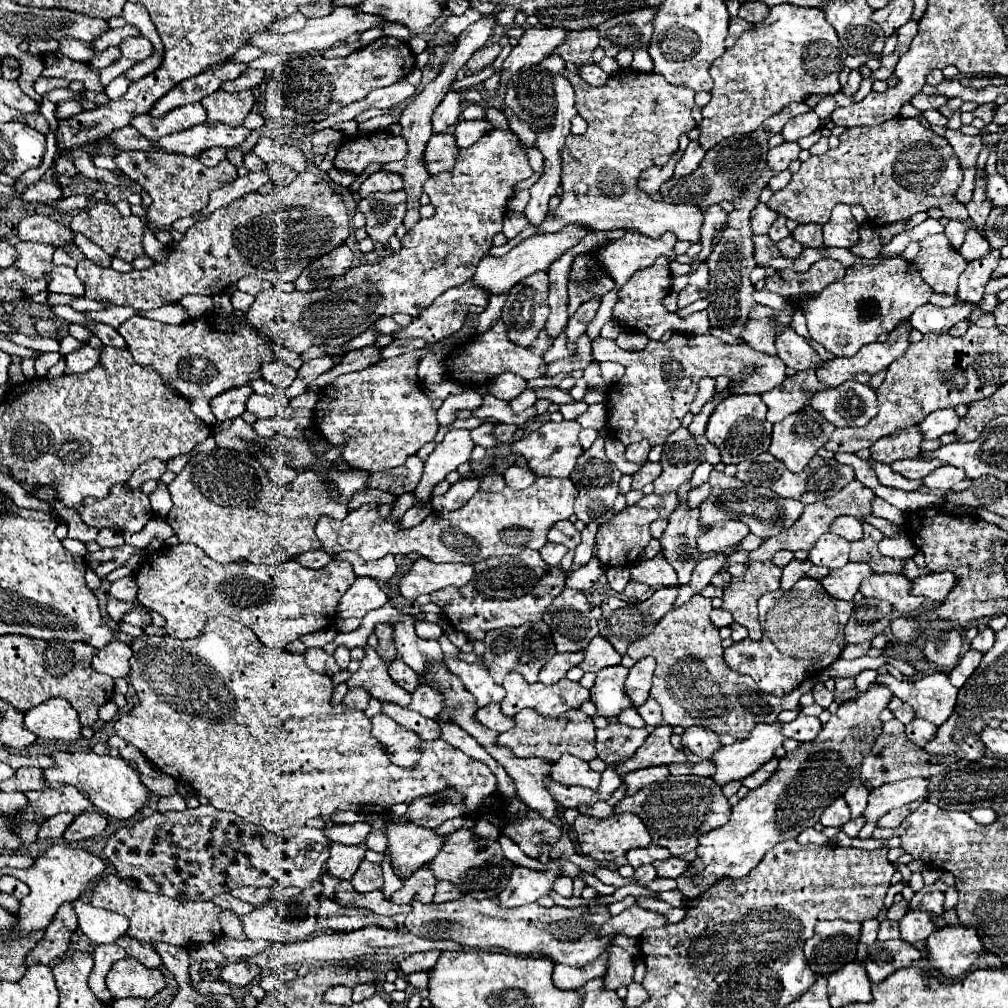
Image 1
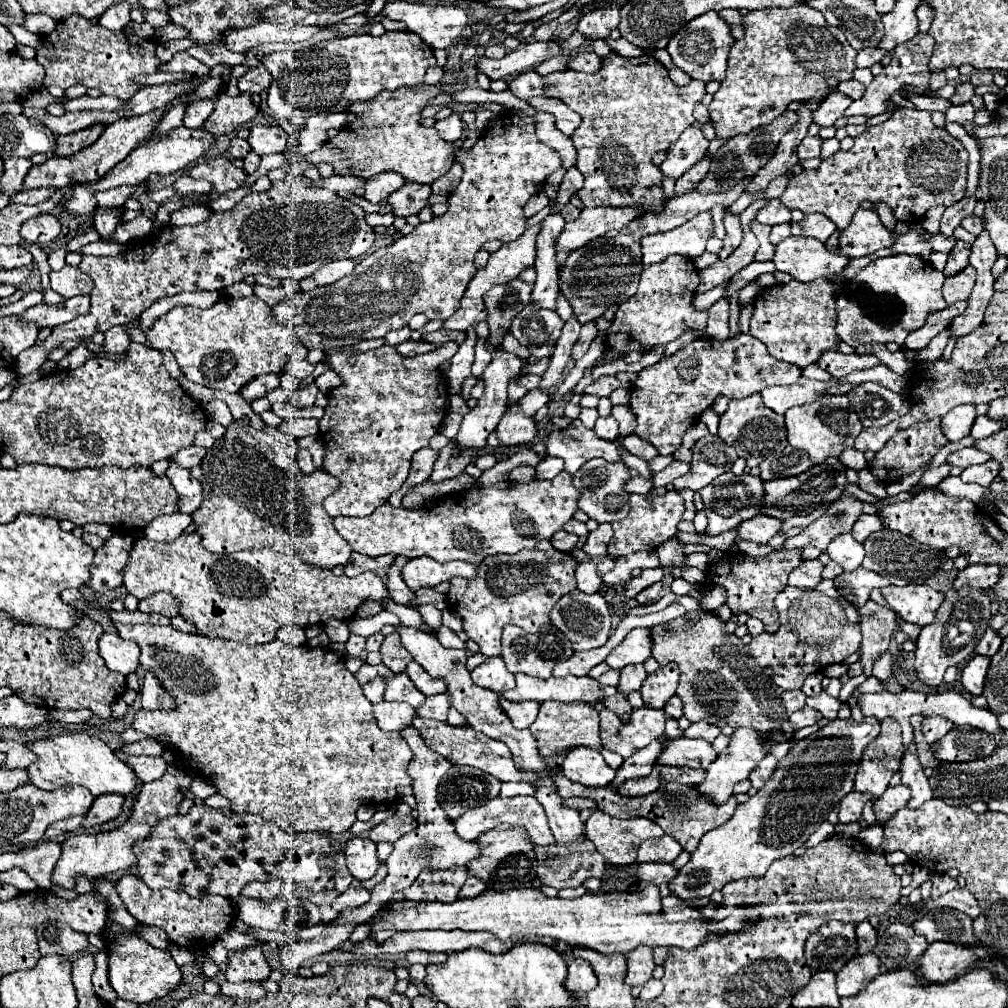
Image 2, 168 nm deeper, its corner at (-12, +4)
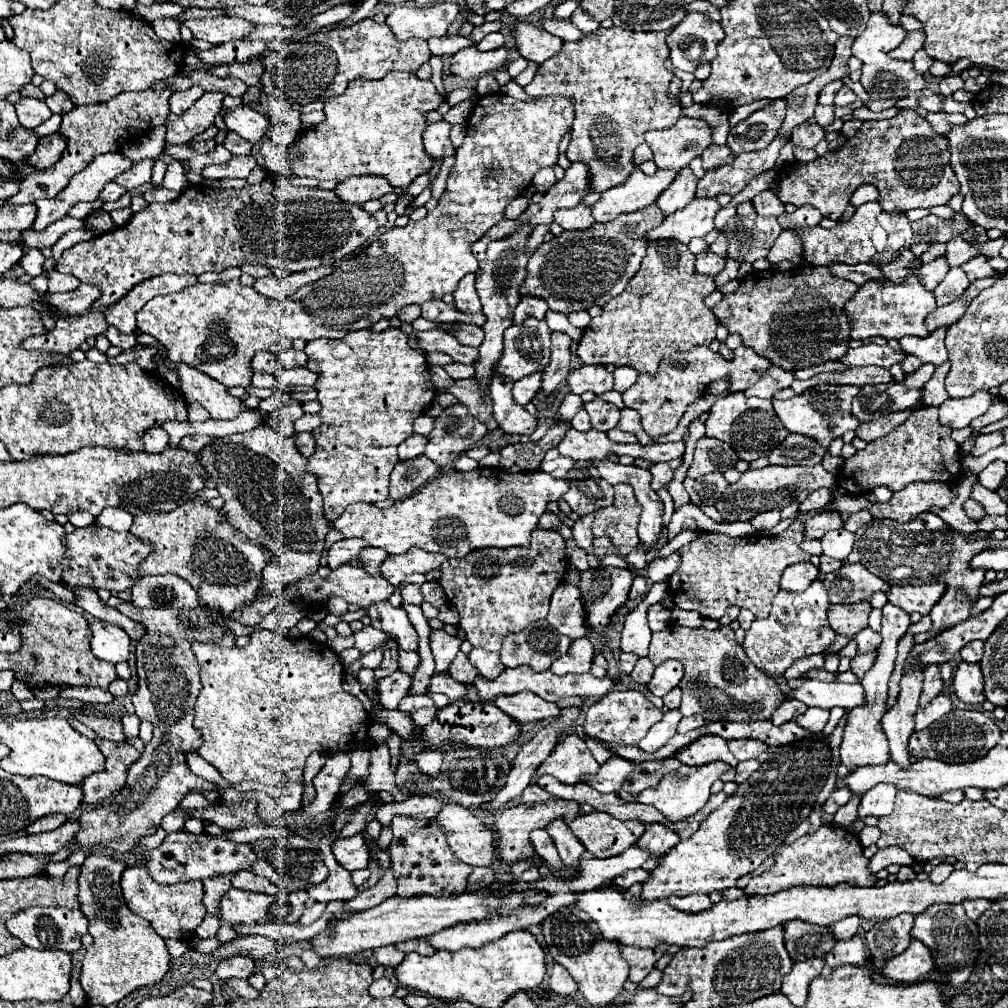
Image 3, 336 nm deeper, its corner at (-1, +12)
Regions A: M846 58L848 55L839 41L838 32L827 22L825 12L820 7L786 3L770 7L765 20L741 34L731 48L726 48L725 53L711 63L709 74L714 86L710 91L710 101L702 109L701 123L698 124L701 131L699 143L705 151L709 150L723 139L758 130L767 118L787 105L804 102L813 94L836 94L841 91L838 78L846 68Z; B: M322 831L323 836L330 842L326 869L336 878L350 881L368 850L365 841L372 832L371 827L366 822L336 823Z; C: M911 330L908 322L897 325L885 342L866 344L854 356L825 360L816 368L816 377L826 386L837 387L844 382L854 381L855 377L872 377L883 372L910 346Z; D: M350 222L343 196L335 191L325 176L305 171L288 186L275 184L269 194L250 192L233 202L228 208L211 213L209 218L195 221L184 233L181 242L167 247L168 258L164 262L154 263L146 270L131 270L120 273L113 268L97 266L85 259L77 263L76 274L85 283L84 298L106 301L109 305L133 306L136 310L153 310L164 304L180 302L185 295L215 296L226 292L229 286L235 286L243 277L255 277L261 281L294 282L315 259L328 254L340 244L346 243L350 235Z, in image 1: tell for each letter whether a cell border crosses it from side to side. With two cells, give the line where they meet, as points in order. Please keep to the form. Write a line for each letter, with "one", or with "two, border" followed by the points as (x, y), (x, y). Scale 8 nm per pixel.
A: one
B: two, border (330, 843), (347, 844), (364, 843)
C: one
D: one

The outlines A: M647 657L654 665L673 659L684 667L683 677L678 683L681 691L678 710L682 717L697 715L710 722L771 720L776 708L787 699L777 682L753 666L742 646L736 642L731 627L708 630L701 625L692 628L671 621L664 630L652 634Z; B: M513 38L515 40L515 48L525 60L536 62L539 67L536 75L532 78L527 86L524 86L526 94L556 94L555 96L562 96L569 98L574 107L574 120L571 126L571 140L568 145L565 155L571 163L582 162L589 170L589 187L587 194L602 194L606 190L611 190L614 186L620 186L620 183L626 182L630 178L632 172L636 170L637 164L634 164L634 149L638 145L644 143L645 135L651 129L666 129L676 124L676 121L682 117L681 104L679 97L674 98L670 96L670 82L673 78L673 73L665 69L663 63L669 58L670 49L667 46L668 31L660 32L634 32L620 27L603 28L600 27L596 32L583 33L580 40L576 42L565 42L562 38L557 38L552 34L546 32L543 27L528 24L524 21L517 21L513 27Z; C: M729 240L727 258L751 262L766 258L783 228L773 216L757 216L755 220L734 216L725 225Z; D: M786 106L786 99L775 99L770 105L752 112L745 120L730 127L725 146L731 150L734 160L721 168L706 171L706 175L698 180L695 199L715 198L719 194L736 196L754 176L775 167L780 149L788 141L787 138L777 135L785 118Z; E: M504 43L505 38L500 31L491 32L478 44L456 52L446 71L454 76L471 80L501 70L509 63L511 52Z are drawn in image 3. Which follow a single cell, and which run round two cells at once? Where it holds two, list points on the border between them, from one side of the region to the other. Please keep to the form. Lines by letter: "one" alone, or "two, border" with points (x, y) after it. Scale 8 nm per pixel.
A: one
B: two, border (565, 42), (559, 52), (539, 65)
C: one
D: two, border (777, 135), (770, 143), (758, 151), (745, 151), (734, 157)
E: two, border (475, 44), (480, 50), (489, 50), (503, 46)

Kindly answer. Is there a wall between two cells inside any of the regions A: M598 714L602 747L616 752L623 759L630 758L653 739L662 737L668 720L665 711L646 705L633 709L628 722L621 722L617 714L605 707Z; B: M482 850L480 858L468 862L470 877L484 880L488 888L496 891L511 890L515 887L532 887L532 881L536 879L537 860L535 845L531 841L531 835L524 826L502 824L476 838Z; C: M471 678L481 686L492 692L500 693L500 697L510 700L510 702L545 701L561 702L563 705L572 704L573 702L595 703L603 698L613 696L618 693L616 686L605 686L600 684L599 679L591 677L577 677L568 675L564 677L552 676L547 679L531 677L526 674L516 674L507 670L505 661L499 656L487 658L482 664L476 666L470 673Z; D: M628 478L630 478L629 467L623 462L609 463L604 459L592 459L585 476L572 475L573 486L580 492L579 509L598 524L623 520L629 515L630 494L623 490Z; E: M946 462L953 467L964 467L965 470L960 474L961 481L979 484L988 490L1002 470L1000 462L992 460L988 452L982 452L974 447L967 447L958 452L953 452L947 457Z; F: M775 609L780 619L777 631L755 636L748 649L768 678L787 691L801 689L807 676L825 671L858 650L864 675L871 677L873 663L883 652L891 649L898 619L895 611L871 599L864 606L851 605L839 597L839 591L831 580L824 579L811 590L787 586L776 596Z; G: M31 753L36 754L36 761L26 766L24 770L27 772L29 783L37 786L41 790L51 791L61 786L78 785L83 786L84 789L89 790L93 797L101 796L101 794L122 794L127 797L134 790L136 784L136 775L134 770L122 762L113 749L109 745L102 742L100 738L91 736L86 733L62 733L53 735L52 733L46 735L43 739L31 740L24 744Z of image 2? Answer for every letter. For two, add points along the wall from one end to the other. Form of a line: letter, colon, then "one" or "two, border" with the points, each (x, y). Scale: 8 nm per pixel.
A: one
B: one
C: two, border (515, 675), (515, 685), (500, 693)
D: one
E: two, border (991, 460), (977, 464), (964, 467)
F: two, border (858, 607), (858, 626), (861, 636), (859, 649)
G: one

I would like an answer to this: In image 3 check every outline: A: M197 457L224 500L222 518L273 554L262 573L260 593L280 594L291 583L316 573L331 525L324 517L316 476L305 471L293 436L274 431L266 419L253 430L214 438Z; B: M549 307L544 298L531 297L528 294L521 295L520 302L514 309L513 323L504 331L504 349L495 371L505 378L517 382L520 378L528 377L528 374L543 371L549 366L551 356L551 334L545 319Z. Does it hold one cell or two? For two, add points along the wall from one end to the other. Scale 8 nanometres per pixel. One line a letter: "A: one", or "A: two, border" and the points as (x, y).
A: one
B: two, border (544, 318), (528, 316), (519, 322), (513, 323)

